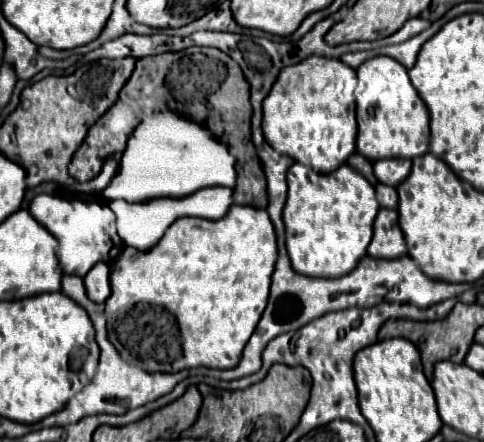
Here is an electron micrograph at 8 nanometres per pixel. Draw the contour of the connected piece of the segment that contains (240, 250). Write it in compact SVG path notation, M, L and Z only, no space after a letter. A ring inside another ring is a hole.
M232 205L228 215L216 221L210 219L200 219L200 217L182 217L170 225L166 235L160 239L158 245L154 245L148 251L138 251L134 247L126 247L122 255L110 265L110 285L112 285L112 295L106 301L106 321L108 321L108 335L114 347L120 351L120 355L134 363L136 367L148 371L148 373L158 373L158 371L182 371L182 369L192 369L192 367L214 367L214 369L230 369L236 367L242 355L244 345L252 337L262 311L266 309L268 301L268 287L270 287L270 275L274 271L274 265L278 261L278 245L276 245L276 231L270 221L270 215L266 209L256 209L248 205Z

